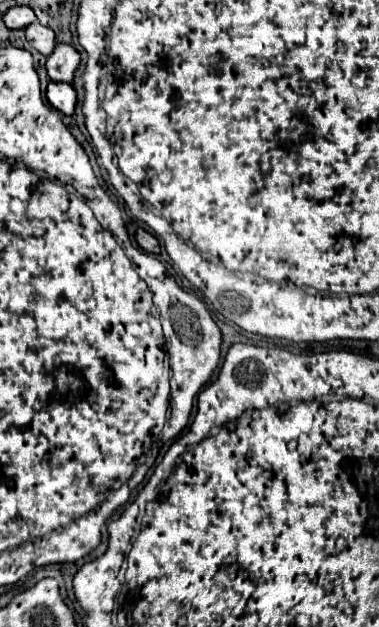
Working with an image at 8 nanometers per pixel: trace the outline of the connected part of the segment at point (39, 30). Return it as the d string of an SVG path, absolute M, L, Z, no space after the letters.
M32 23L24 29L26 33L26 39L28 43L38 51L42 53L44 57L50 57L52 55L52 49L56 47L56 35L50 27L44 27L40 23Z

